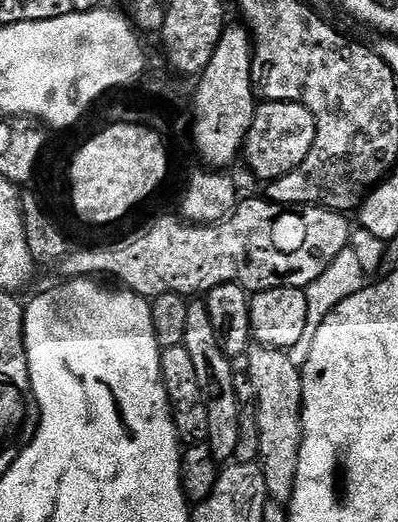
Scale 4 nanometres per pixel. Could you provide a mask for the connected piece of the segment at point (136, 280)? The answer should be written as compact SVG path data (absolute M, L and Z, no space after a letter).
M259 198L259 200L243 199L225 220L219 220L216 224L204 224L201 226L191 226L189 223L179 219L177 215L175 216L160 217L147 232L142 232L139 236L134 236L131 240L126 240L123 244L116 245L115 248L86 248L83 252L71 251L60 264L64 274L63 277L86 278L91 274L98 274L94 272L107 272L110 276L119 276L126 283L123 285L129 291L134 292L137 296L145 296L147 298L168 294L169 292L180 294L187 298L198 298L221 284L239 284L240 287L245 288L247 293L250 294L272 290L273 288L300 288L304 290L312 282L316 282L316 278L320 278L320 274L324 274L324 270L328 270L328 266L332 266L332 261L336 259L336 254L340 254L345 248L351 247L352 244L352 240L350 240L350 224L346 221L349 219L343 213L333 212L331 208L317 208L307 204L274 204L271 200L265 198Z

